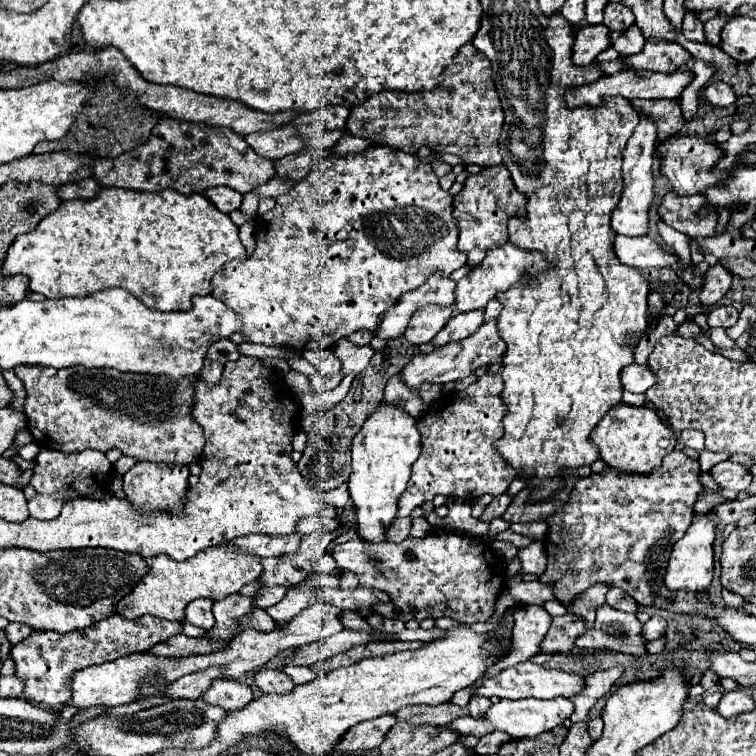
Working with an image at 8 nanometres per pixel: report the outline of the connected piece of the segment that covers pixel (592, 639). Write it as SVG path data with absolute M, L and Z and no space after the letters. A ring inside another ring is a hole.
M604 603L596 609L596 621L594 621L592 629L576 639L576 647L588 649L588 651L618 651L624 655L632 655L636 659L644 659L644 657L648 657L648 649L646 649L646 641L644 641L644 635L640 633L640 629L642 629L642 623L638 621L636 615L618 611L618 609L610 607L608 603Z

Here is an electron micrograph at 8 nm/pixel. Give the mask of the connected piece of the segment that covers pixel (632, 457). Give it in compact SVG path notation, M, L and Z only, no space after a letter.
M626 403L616 405L610 409L604 419L596 425L596 429L590 435L590 441L598 447L600 459L620 471L628 473L650 473L654 467L662 463L662 459L674 451L676 437L670 427L662 423L662 419L656 415L652 407L630 407Z

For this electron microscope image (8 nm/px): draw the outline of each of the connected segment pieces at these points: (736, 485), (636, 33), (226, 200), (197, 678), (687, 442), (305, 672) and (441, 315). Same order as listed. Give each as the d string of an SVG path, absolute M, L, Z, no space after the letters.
M722 461L718 465L714 465L710 469L710 475L712 479L722 487L722 489L734 489L734 491L744 491L748 489L752 477L750 473L746 471L744 465L738 465L734 461Z
M630 25L614 43L612 47L622 53L622 55L634 55L634 53L640 53L642 47L644 47L644 35L640 33L640 27L638 25Z
M212 187L212 189L208 189L204 195L206 195L208 201L212 201L212 205L214 205L216 209L220 209L222 213L230 213L230 211L238 209L240 203L242 203L242 195L236 193L234 189L230 189L230 187Z
M210 667L200 673L184 675L184 677L176 679L174 683L170 683L170 687L166 687L164 697L168 697L168 699L198 699L212 685L212 681L218 679L220 675L222 675L220 667Z
M686 429L680 433L680 443L690 451L702 451L704 449L704 433L696 429Z
M282 665L280 667L296 685L302 685L302 683L308 683L316 677L316 673L310 669L310 667L298 667L298 665Z
M428 305L424 309L418 309L408 327L404 337L414 343L414 345L422 345L428 343L436 337L436 333L450 321L452 317L452 307L438 307L438 305Z

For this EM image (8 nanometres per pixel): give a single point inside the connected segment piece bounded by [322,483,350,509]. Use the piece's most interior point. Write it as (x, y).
(339, 497)

